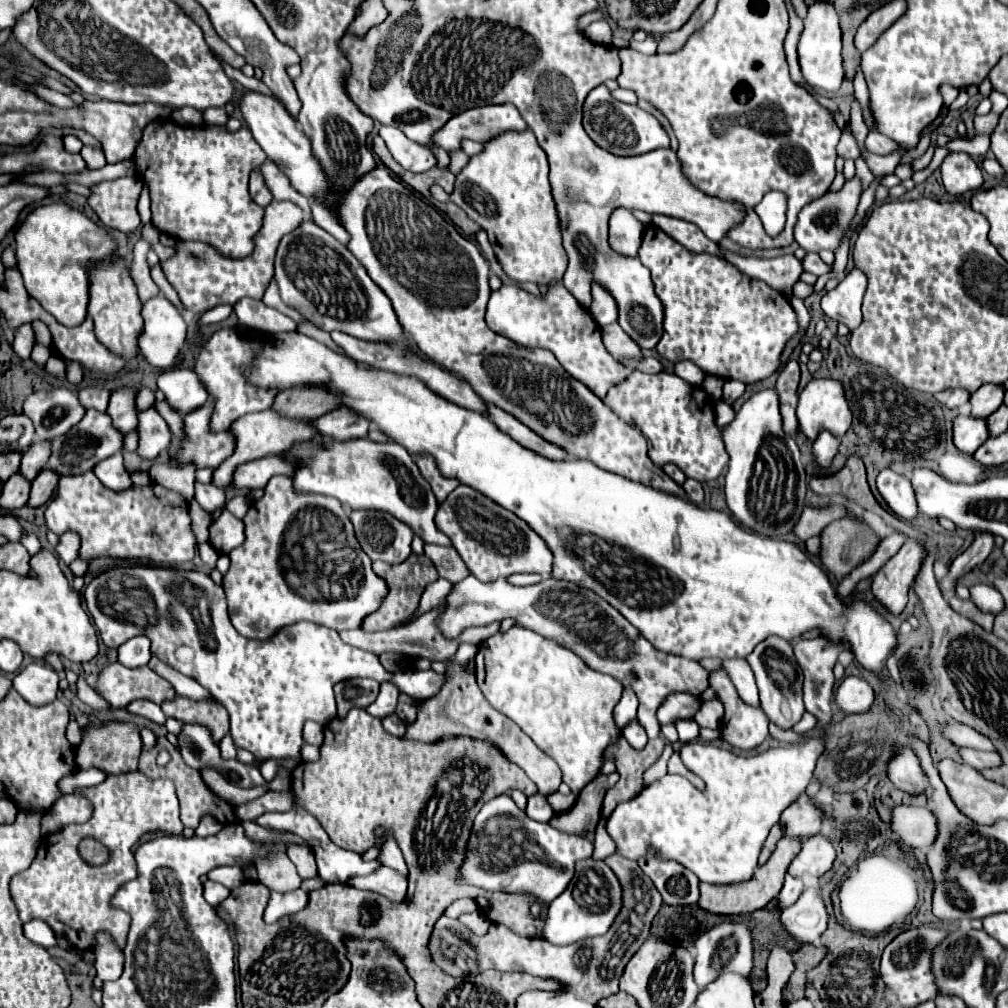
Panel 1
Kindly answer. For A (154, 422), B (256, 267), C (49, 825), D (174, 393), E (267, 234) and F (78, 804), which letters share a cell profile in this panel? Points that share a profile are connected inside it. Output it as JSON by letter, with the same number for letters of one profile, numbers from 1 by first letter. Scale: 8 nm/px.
{"A":1,"B":2,"C":3,"D":4,"E":2,"F":3}

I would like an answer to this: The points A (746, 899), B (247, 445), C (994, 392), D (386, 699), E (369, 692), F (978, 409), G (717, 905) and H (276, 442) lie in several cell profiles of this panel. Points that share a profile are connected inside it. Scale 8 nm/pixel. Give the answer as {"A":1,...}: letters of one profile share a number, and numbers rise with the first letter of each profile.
{"A":1,"B":2,"C":3,"D":4,"E":5,"F":3,"G":1,"H":2}

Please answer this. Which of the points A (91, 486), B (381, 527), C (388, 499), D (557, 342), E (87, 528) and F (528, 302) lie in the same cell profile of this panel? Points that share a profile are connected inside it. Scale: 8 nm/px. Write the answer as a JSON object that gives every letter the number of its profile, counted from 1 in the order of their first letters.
{"A":1,"B":2,"C":3,"D":4,"E":1,"F":4}

